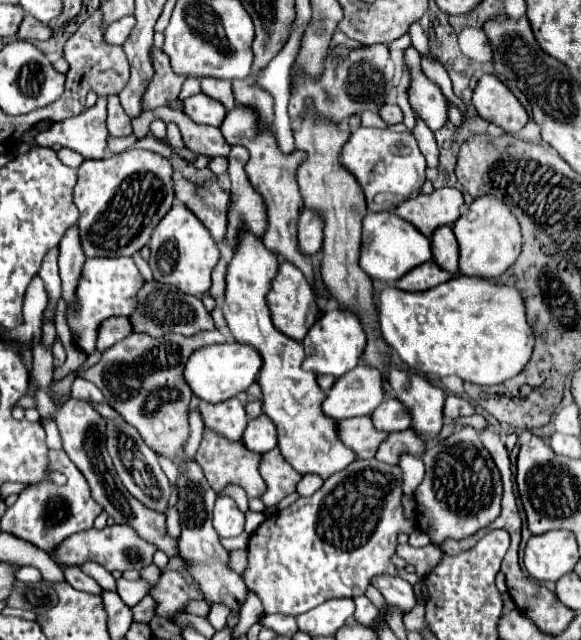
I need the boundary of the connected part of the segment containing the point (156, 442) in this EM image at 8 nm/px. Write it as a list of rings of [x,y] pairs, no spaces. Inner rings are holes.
[[[201,331],[191,337],[163,335],[163,339],[153,339],[145,333],[133,333],[107,349],[99,363],[77,373],[77,377],[97,385],[105,395],[105,401],[141,433],[143,441],[153,451],[175,461],[187,443],[187,413],[189,399],[193,395],[183,377],[185,363],[193,351],[225,341],[227,337],[221,331]],[[133,379],[137,387],[135,391],[131,385]]]

